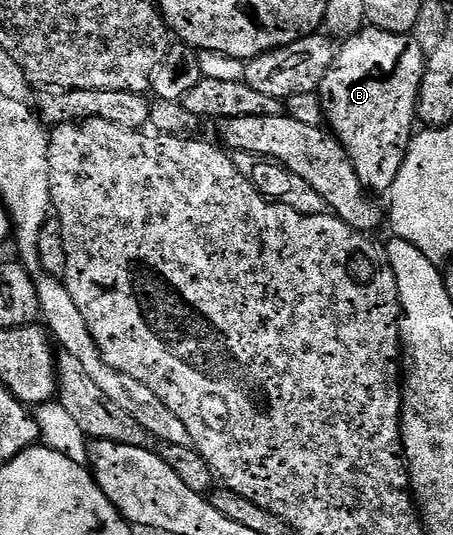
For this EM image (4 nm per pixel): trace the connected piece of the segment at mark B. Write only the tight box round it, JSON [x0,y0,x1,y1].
[318,25,426,193]

